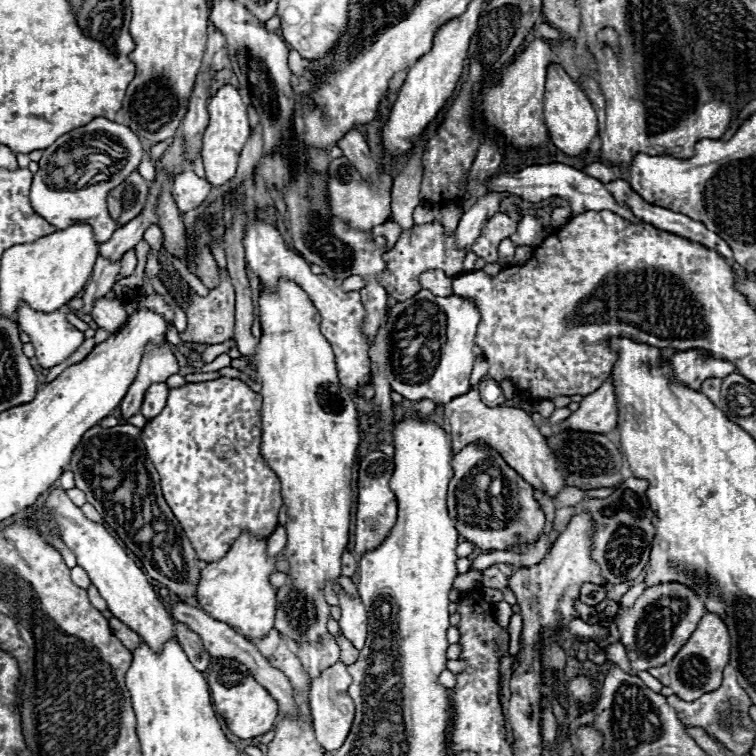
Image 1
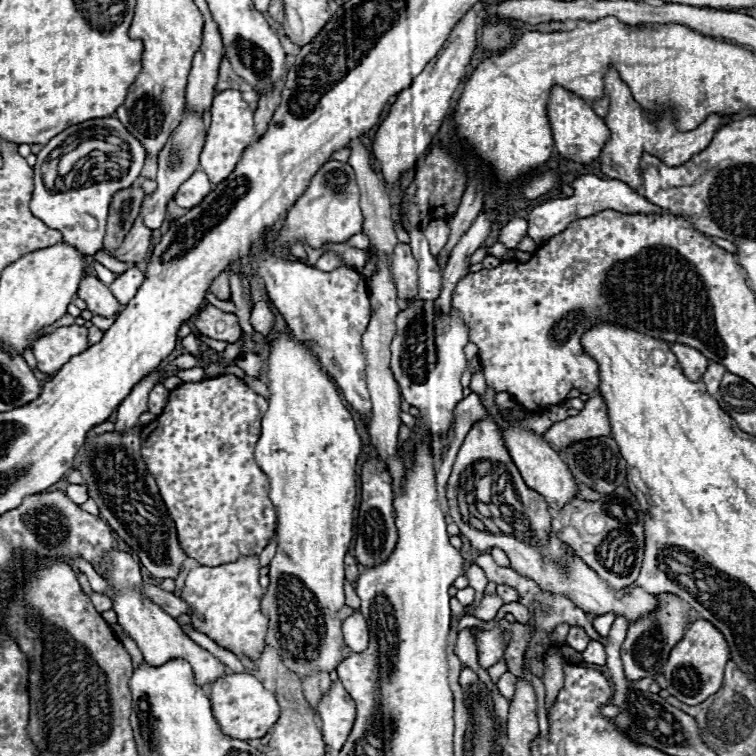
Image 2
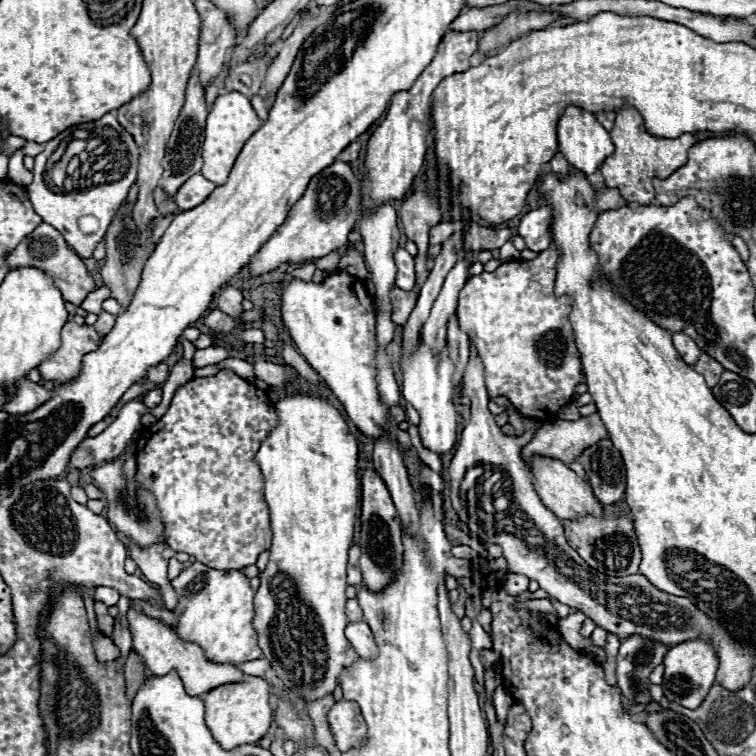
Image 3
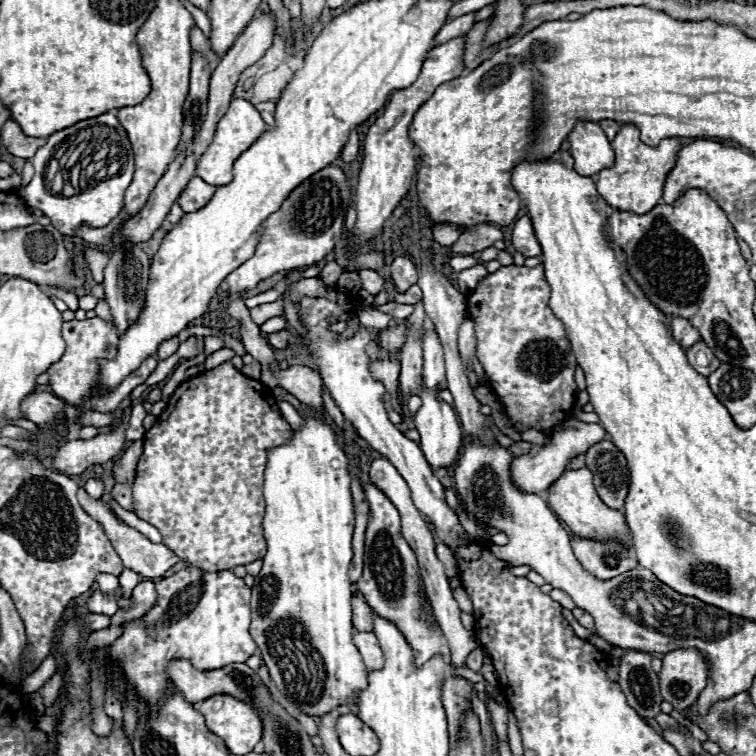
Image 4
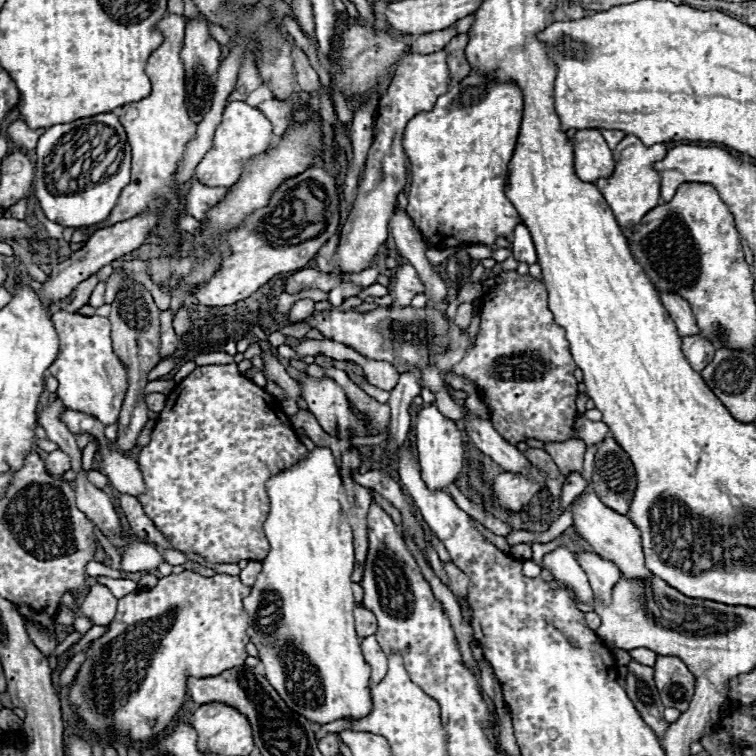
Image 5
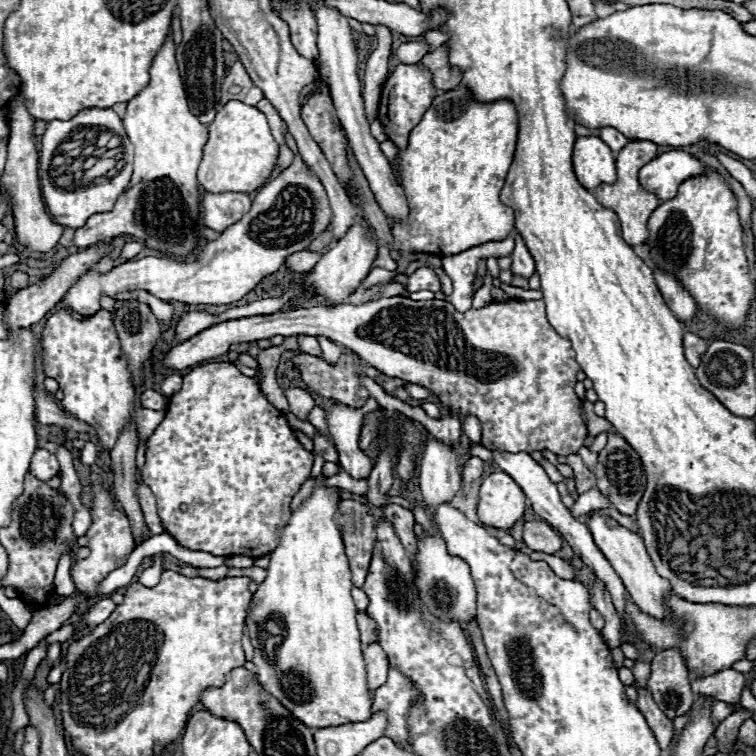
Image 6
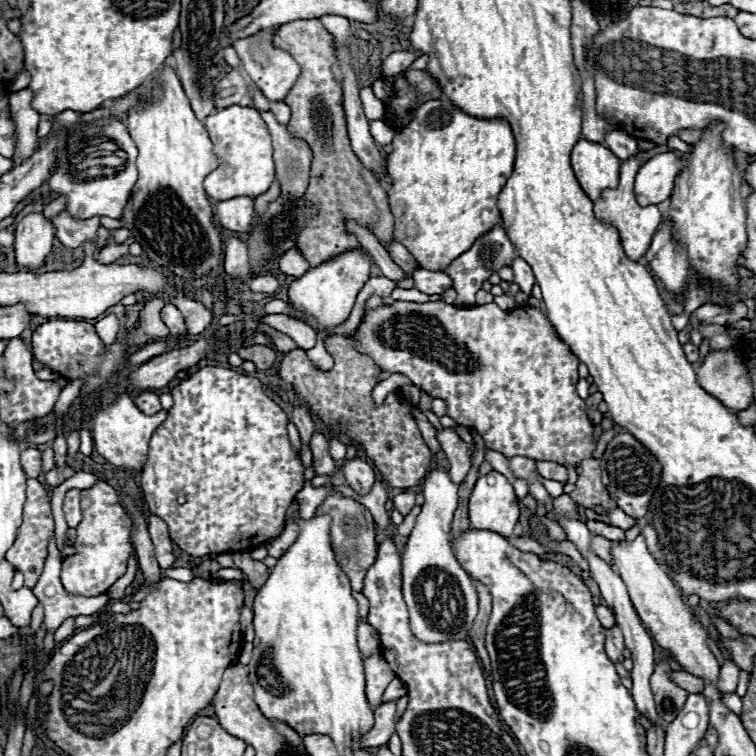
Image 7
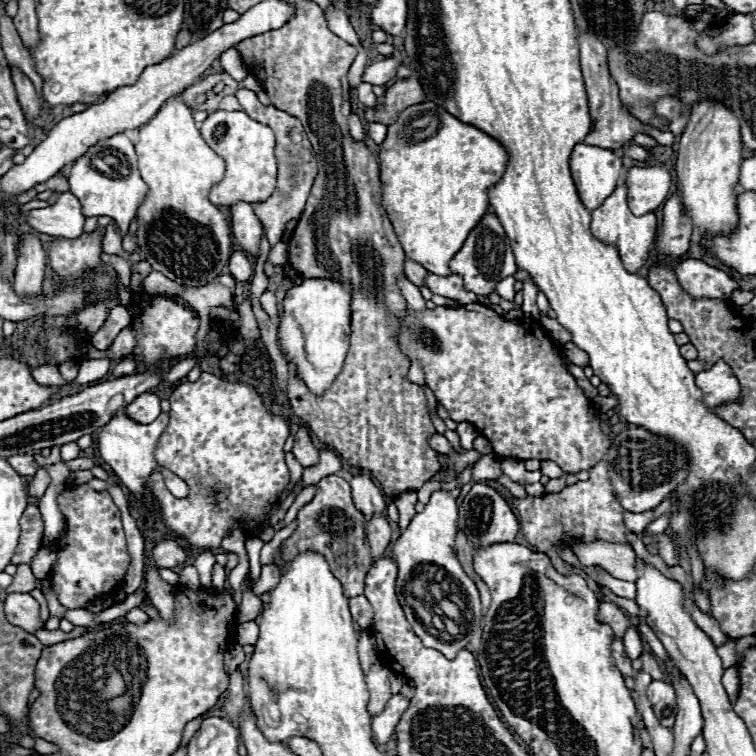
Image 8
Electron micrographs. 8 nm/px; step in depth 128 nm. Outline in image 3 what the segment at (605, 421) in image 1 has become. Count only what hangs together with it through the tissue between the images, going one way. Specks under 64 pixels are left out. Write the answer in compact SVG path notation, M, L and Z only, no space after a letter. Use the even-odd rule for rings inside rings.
M598 412L590 416L582 416L578 420L554 420L542 426L532 442L522 448L522 458L530 458L534 454L556 458L562 462L574 462L592 442L600 442L608 432L598 416Z

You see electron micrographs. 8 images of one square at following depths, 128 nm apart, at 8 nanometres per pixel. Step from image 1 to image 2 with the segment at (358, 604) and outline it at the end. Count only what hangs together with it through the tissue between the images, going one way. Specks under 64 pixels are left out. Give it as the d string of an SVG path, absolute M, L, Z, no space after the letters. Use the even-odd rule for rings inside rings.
M358 610L342 622L342 634L352 652L362 652L368 648L368 626Z

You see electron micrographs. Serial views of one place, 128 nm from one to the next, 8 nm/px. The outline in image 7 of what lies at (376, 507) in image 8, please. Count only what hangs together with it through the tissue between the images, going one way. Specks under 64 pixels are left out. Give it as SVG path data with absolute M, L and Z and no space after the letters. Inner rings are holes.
M362 458L346 460L344 462L344 476L346 476L348 486L352 486L358 494L368 494L374 480L376 480L374 468Z

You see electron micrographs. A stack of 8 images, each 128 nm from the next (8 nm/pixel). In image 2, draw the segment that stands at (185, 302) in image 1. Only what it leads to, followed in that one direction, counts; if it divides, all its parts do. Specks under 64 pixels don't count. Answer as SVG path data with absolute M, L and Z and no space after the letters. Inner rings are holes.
M206 304L194 316L194 328L198 334L214 340L236 342L242 336L238 316L234 312L224 312L212 304Z

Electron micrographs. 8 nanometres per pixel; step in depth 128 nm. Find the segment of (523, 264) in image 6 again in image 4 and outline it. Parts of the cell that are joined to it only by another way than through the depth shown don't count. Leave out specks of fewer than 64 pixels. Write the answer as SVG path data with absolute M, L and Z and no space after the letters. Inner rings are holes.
M522 216L522 218L514 224L512 244L514 244L514 248L516 248L518 252L522 252L524 256L540 256L540 254L542 254L542 248L540 248L540 242L538 242L536 234L534 234L530 216Z

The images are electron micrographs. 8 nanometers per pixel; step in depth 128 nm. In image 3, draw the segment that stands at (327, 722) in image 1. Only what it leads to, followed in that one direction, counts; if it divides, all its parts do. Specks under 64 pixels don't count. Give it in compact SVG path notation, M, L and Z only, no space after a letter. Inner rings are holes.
M344 698L336 702L328 712L328 724L340 752L360 746L366 738L364 718L360 716L360 710L356 710L356 702Z

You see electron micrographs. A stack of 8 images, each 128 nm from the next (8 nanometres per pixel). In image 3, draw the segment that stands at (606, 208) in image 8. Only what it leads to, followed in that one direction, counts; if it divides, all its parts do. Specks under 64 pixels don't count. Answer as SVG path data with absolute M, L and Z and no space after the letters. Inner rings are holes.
M628 104L622 106L620 110L616 110L616 120L614 120L614 128L610 130L610 136L612 136L612 142L616 148L614 148L614 154L602 162L600 172L602 172L608 188L618 188L626 202L640 204L640 206L652 204L652 200L656 196L652 178L656 178L656 176L666 178L674 170L684 166L688 162L688 150L696 142L700 142L700 138L696 134L682 134L676 140L666 140L666 138L648 134L640 112Z

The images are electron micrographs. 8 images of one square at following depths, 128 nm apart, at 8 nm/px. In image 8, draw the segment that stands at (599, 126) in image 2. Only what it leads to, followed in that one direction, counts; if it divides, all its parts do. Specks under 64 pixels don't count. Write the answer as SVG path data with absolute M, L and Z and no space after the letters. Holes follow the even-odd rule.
M580 142L572 150L570 170L584 206L594 210L614 192L622 174L622 158L612 150Z

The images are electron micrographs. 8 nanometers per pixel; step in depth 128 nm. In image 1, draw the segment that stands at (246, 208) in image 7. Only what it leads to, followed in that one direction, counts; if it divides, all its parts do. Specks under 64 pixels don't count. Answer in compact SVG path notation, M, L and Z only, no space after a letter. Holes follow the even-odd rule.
M186 170L172 180L172 196L180 212L190 212L198 208L206 200L210 188L212 186L206 180L198 178L192 170Z

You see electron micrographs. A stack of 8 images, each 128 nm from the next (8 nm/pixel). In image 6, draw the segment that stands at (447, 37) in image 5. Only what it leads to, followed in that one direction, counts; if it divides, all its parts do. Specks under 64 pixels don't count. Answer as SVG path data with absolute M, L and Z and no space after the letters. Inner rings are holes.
M416 40L416 42L406 42L396 50L396 58L398 62L404 64L416 64L418 60L422 60L422 56L428 54L428 44L426 40Z

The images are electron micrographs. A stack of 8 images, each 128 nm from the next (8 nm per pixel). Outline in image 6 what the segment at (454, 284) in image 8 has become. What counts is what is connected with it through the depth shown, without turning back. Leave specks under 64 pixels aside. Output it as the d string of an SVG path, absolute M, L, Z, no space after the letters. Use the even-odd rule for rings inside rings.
M418 268L416 272L412 272L408 276L406 290L408 292L420 292L420 290L438 292L440 290L440 282L438 282L438 276L430 268Z

